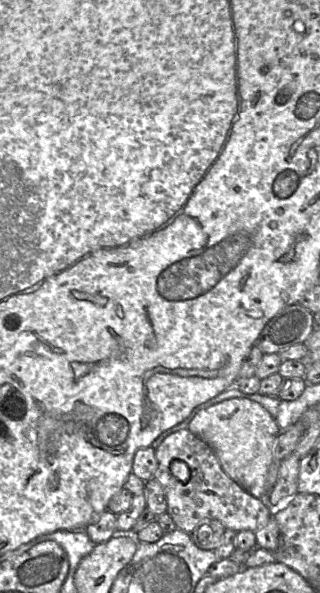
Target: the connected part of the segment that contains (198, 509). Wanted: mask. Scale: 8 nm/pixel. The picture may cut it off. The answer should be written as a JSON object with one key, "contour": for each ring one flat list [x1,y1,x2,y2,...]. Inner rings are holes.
{"contour":[[182,429,168,435,160,445,155,448,155,456,158,462,153,478,160,483,167,501,167,512,177,529,190,534,195,527,203,520,218,520,226,529,234,532,243,530,256,530,264,527,271,518,271,508,262,499,256,498,244,490,239,484,233,481,222,469,219,460,210,446,194,435,188,429],[177,459,184,461,190,469,190,479,182,483,175,479,170,473,170,463]]}

